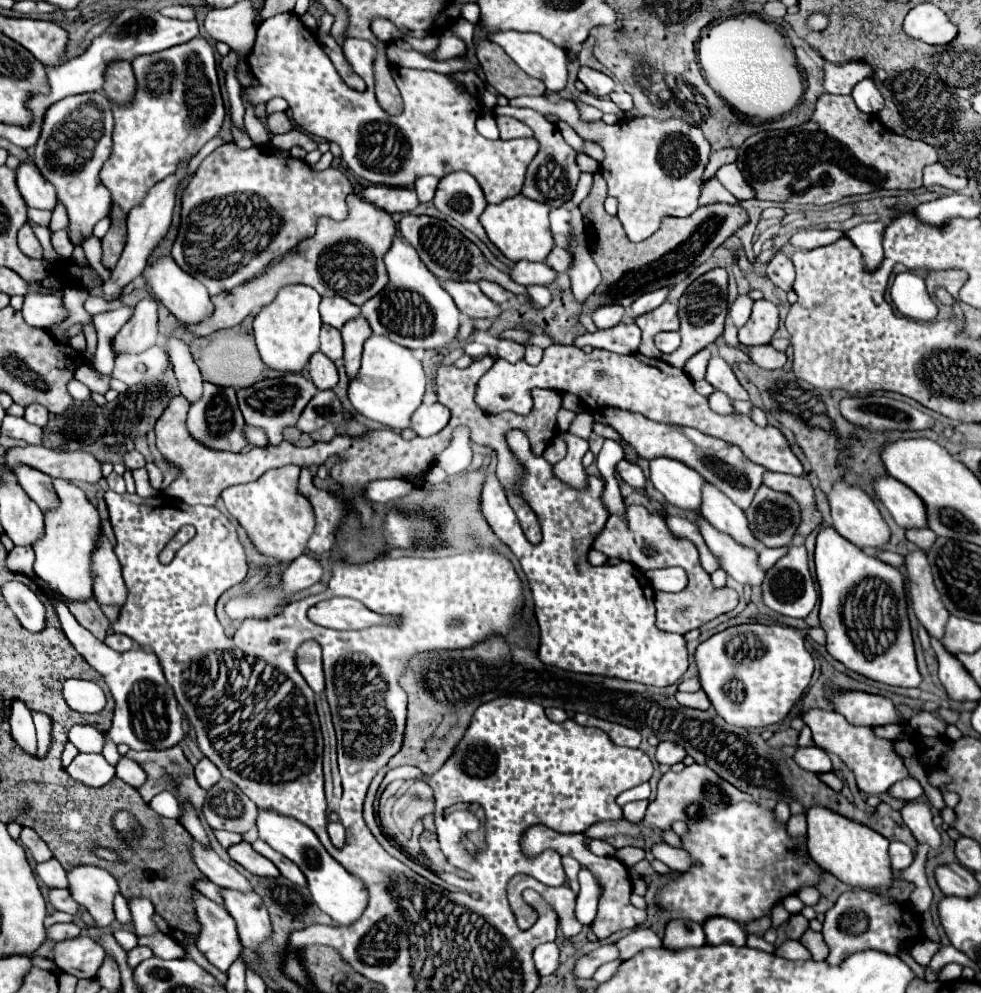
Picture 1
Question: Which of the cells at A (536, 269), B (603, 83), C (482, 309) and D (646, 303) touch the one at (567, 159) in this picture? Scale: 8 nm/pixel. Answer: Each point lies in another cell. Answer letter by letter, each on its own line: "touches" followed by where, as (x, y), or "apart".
A: apart
B: apart
C: apart
D: apart

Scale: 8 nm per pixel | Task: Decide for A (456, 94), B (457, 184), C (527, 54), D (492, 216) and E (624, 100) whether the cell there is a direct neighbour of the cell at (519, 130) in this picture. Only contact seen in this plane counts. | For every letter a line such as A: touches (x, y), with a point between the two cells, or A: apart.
A: touches (516, 138)
B: apart
C: apart
D: apart
E: apart

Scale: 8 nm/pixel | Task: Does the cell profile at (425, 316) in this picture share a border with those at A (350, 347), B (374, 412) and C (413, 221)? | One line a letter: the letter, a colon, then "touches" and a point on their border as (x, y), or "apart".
A: touches (367, 321)
B: touches (391, 339)
C: touches (419, 256)

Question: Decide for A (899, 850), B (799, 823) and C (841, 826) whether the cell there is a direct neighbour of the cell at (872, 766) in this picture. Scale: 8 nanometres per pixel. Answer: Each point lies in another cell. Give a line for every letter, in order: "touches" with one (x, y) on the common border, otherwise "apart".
A: apart
B: apart
C: apart

